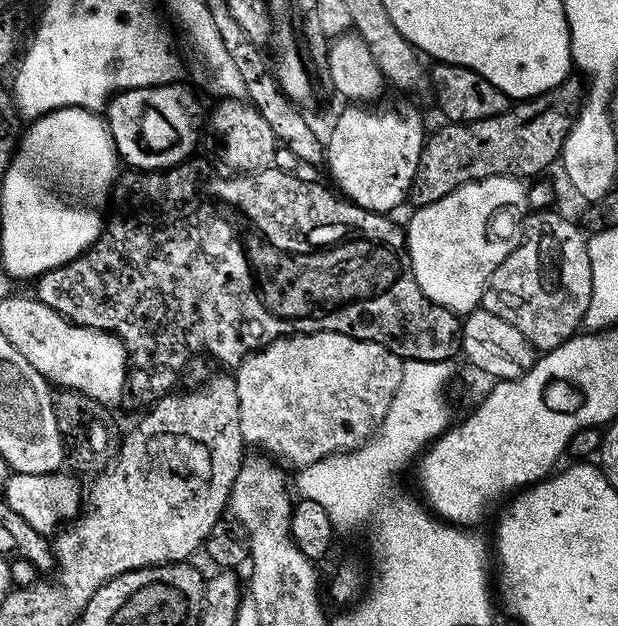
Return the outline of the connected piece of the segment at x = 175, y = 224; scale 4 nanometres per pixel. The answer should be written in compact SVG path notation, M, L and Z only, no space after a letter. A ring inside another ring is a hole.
M186 161L163 171L126 170L126 175L122 174L116 180L111 195L114 200L137 199L137 208L126 215L115 216L110 223L108 220L104 224L100 239L84 255L80 255L62 268L48 271L40 276L35 285L35 298L47 304L52 311L64 315L70 323L106 332L124 343L134 367L129 381L139 394L151 397L150 399L170 394L176 388L174 386L178 383L193 351L206 351L207 354L214 355L219 362L226 363L229 369L236 369L250 353L260 351L277 339L291 335L310 335L320 331L330 331L332 335L346 335L378 343L403 361L450 361L454 358L453 354L461 351L462 316L443 309L443 305L435 305L425 296L423 289L419 289L413 270L409 267L406 232L402 228L400 231L389 220L392 218L388 214L356 207L347 199L338 197L328 186L325 188L323 184L312 183L309 179L301 180L292 170L272 166L252 173L212 175L207 164L193 162ZM212 307L213 323L205 323L209 319L209 310Z

